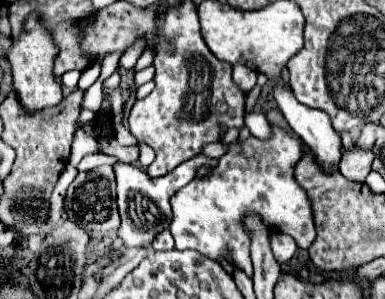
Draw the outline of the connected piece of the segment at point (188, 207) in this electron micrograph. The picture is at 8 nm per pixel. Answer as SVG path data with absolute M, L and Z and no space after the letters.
M273 128L273 136L261 142L249 136L243 144L231 144L229 152L219 158L213 168L199 168L193 182L181 188L173 198L173 222L171 234L177 250L197 250L213 260L227 256L231 250L233 262L253 276L253 264L249 256L249 236L243 228L243 214L259 212L271 228L279 228L295 238L297 246L308 249L315 240L315 224L311 216L311 202L305 190L293 180L293 166L301 158L303 142L297 136L289 136L281 128Z

